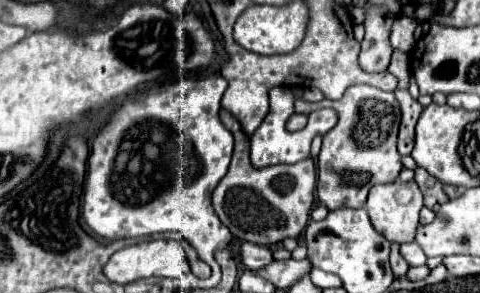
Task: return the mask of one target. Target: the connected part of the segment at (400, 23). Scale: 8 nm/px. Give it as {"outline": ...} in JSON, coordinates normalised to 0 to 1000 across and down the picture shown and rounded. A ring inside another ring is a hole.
{"outline":[[[831,55],[823,61],[819,89],[815,89],[815,157],[823,171],[835,171],[835,177],[852,177],[865,150],[865,96],[869,96],[869,75],[860,61],[848,61],[848,55]]]}

